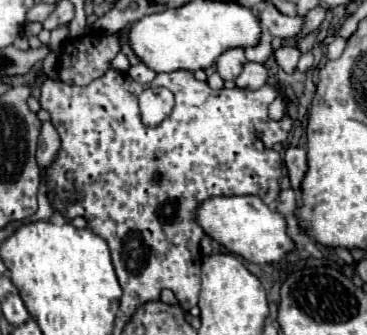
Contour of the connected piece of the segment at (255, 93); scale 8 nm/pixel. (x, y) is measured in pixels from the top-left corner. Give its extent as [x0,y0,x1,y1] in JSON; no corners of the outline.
[41,70,291,318]

